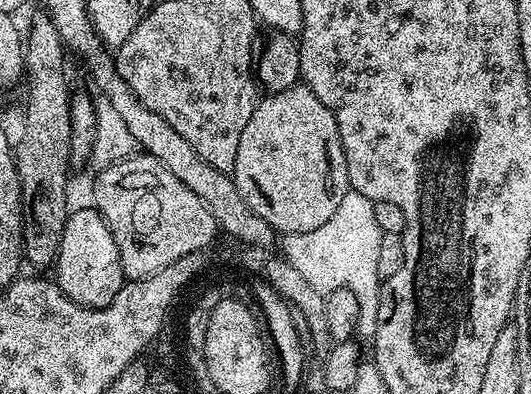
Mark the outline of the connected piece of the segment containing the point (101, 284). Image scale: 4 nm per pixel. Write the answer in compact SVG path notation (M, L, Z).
M94 207L79 209L70 214L61 234L61 247L55 256L53 277L59 290L73 303L86 309L104 309L117 299L124 283L121 255L113 239L113 231Z

